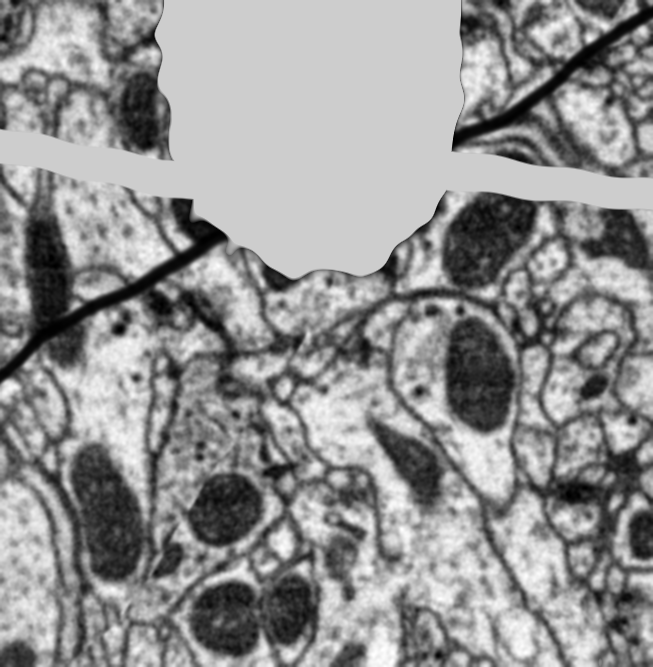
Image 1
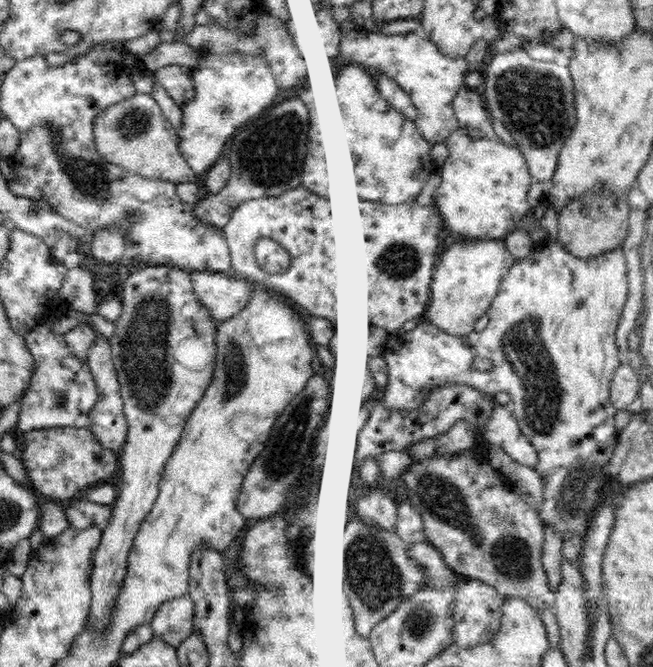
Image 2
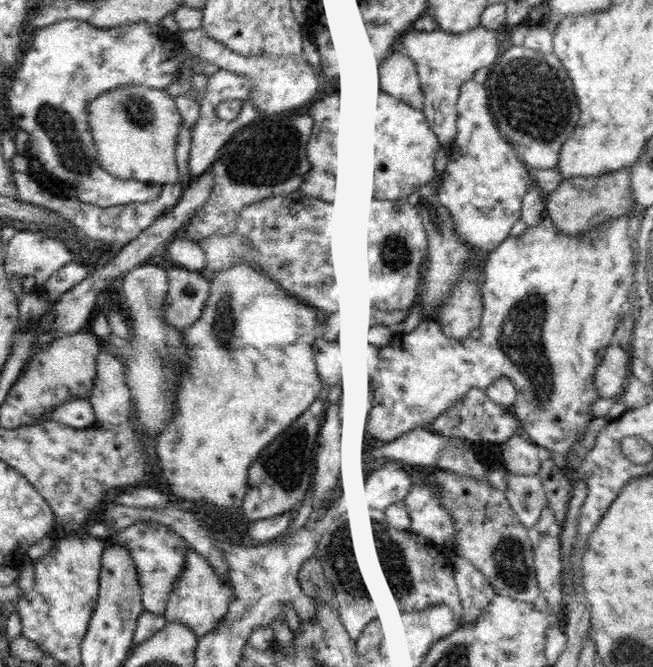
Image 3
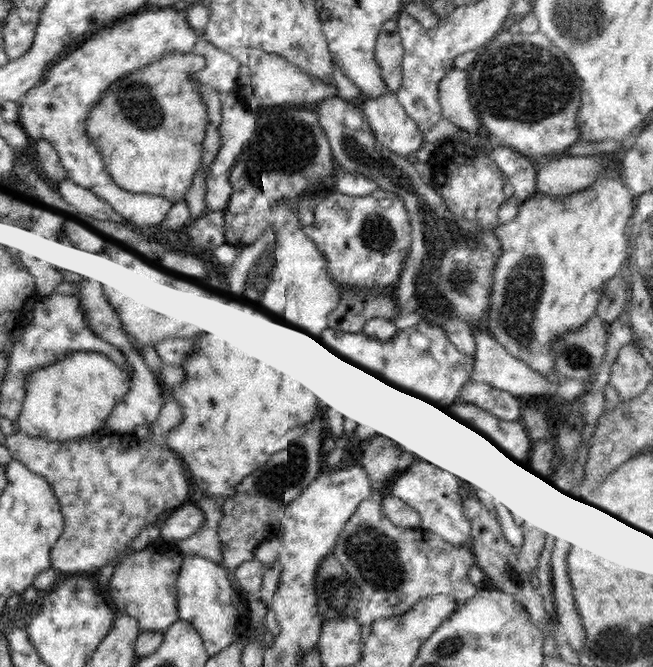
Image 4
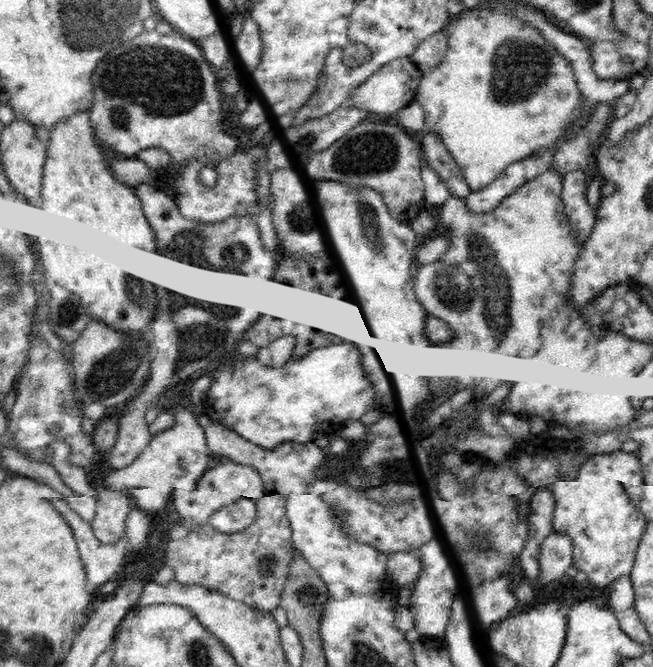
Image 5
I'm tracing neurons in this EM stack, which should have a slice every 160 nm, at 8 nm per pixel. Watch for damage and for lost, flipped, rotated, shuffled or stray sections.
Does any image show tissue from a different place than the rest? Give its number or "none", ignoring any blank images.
none

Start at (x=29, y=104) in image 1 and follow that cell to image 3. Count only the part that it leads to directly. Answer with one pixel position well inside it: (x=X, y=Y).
(x=652, y=177)

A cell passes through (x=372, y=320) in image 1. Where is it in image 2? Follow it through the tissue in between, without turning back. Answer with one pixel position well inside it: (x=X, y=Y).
(x=224, y=298)

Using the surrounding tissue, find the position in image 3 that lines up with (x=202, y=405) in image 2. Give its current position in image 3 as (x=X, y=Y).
(x=201, y=405)

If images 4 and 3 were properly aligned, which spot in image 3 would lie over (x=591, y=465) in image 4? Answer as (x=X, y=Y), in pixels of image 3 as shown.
(x=596, y=483)

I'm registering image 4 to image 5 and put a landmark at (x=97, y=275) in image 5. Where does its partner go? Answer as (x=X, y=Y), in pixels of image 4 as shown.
(x=577, y=250)

